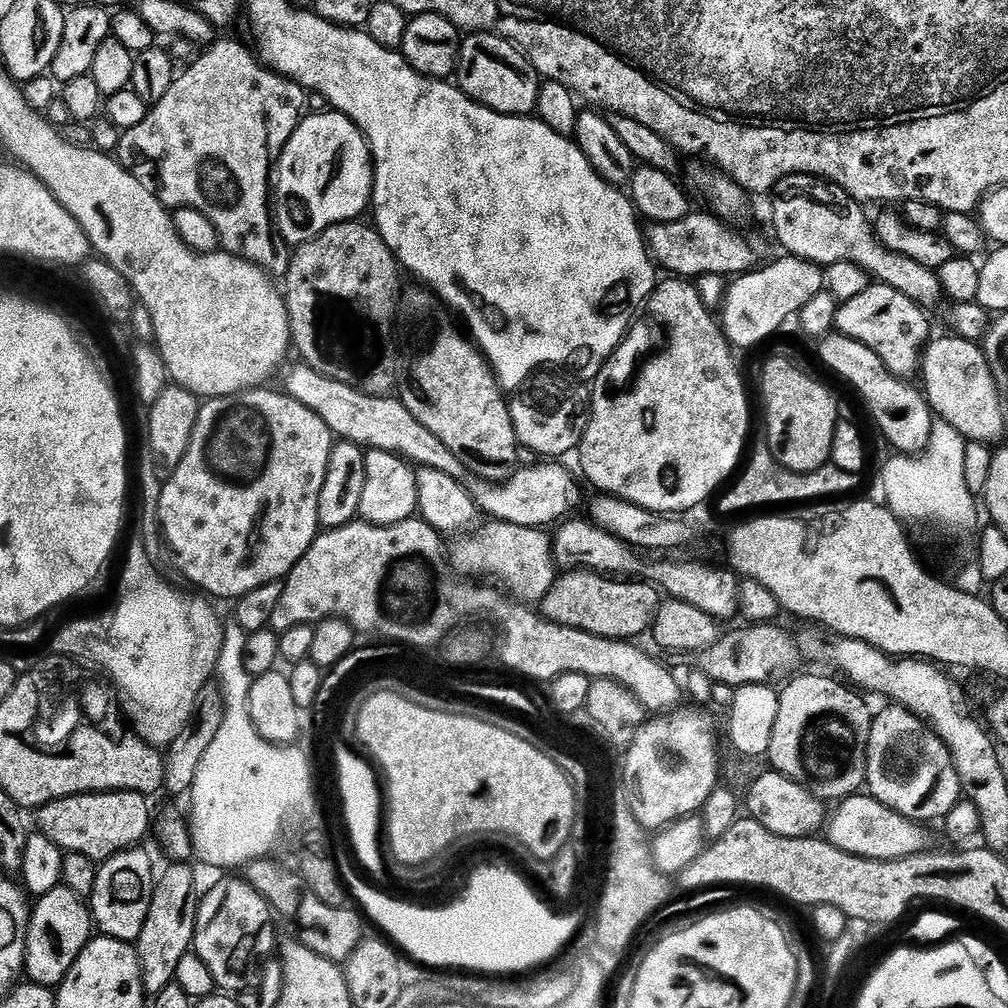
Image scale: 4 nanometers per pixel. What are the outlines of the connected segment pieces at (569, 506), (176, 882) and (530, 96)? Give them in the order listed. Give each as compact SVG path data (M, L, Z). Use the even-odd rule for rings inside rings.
M538 462L533 468L517 467L511 479L500 485L472 478L470 482L467 481L466 487L476 500L476 507L481 513L488 515L489 512L493 521L527 528L544 528L571 517L575 513L572 511L580 504L581 481L576 481L560 464L563 463Z
M171 863L154 887L151 906L136 941L145 993L155 996L175 979L178 962L195 941L198 902L194 898L194 874L187 863Z
M477 32L465 35L460 41L460 53L456 59L455 83L460 91L464 92L476 103L484 107L501 112L503 116L527 116L535 113L538 102L538 90L542 83L541 77L524 53L510 40L497 36L494 32Z

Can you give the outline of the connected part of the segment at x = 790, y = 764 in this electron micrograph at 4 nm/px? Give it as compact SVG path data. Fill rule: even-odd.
M796 676L785 688L779 689L778 719L774 722L774 734L770 734L766 757L767 763L772 763L769 765L775 771L805 788L820 802L839 802L857 795L868 778L868 743L874 712L868 709L867 702L863 700L865 697L859 691L836 680L828 676Z

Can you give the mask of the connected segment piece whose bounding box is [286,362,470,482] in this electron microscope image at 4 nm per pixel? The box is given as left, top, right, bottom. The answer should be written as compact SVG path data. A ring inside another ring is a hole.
M303 362L297 365L288 376L287 395L302 402L302 406L314 410L314 414L318 414L318 418L326 422L333 437L357 444L364 450L377 448L394 452L413 466L442 470L442 474L461 482L469 479L468 469L462 466L462 462L458 462L458 458L454 458L454 454L450 454L450 450L446 450L442 438L426 430L426 426L422 426L422 422L418 422L418 418L410 414L403 399L392 396L367 396L364 392L351 388L349 384L326 378Z

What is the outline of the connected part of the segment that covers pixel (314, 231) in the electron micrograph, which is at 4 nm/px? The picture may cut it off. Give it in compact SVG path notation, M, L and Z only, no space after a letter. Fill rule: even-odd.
M335 110L317 111L301 119L290 142L278 152L278 167L274 172L274 228L279 239L291 246L310 242L330 226L355 221L369 207L372 198L372 152L368 141L349 116Z

